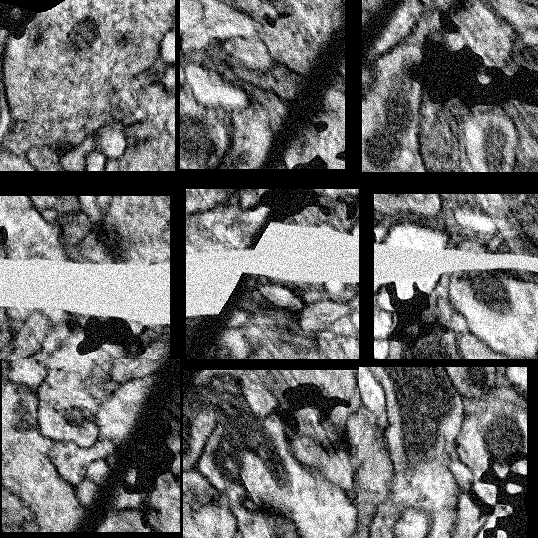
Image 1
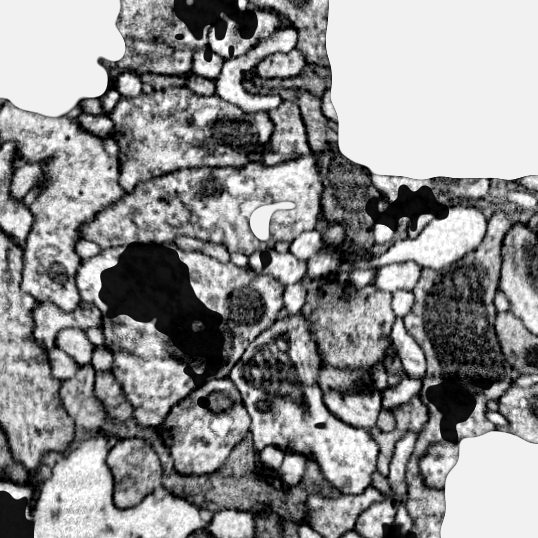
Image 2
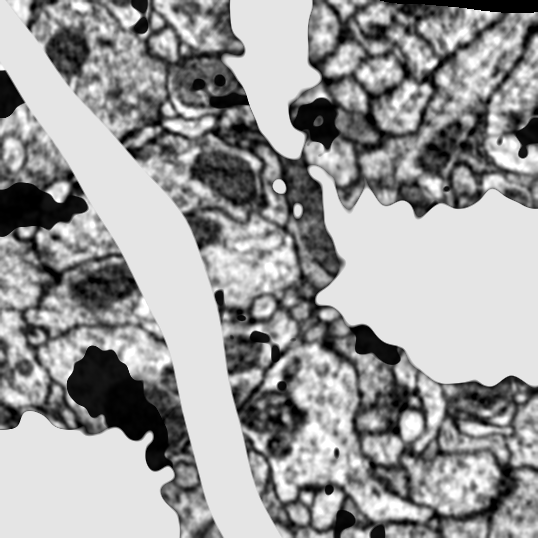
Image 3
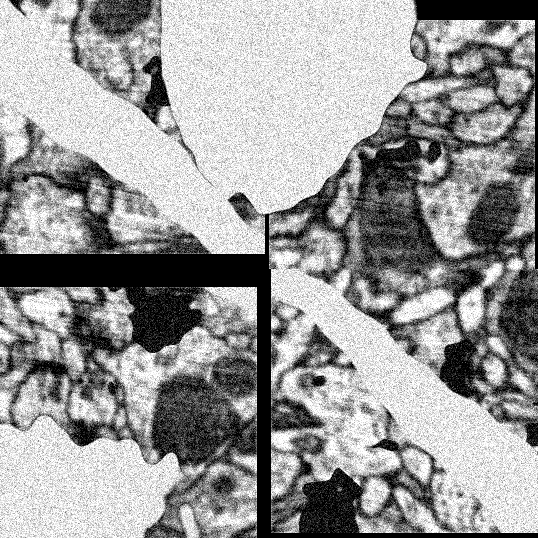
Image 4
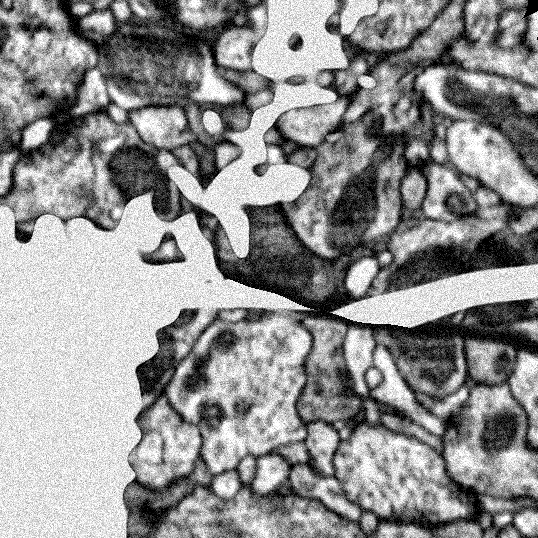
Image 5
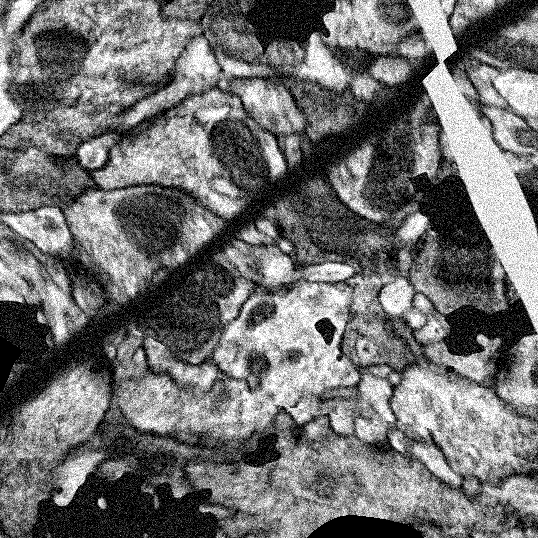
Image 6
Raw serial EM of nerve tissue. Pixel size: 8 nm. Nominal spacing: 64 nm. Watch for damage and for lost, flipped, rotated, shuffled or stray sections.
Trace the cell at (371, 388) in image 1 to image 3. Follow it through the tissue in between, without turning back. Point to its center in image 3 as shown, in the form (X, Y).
(430, 389)

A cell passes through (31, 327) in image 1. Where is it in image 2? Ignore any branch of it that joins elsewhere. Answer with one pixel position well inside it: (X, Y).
(27, 176)

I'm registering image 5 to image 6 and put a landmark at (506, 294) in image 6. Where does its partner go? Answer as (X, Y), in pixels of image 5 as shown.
(463, 350)

